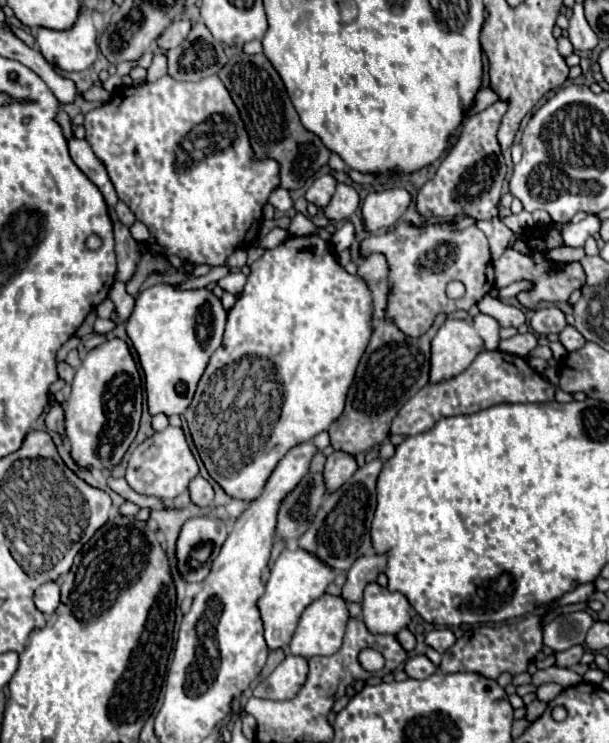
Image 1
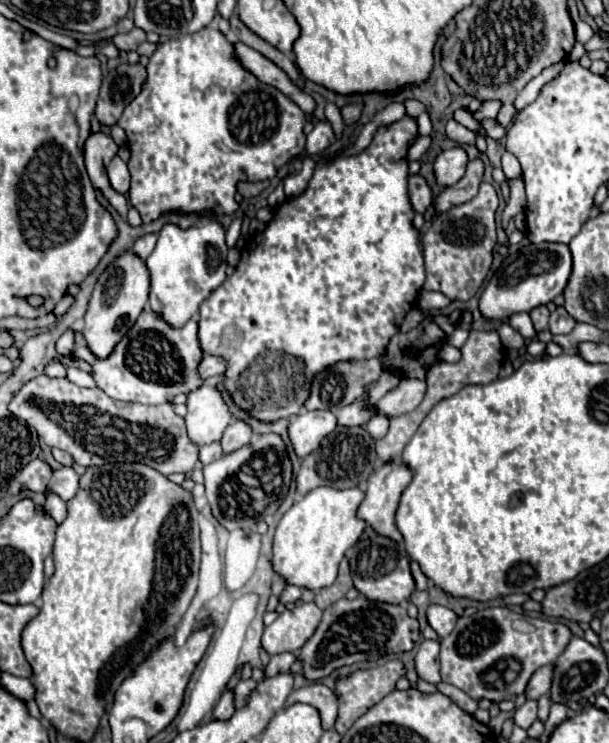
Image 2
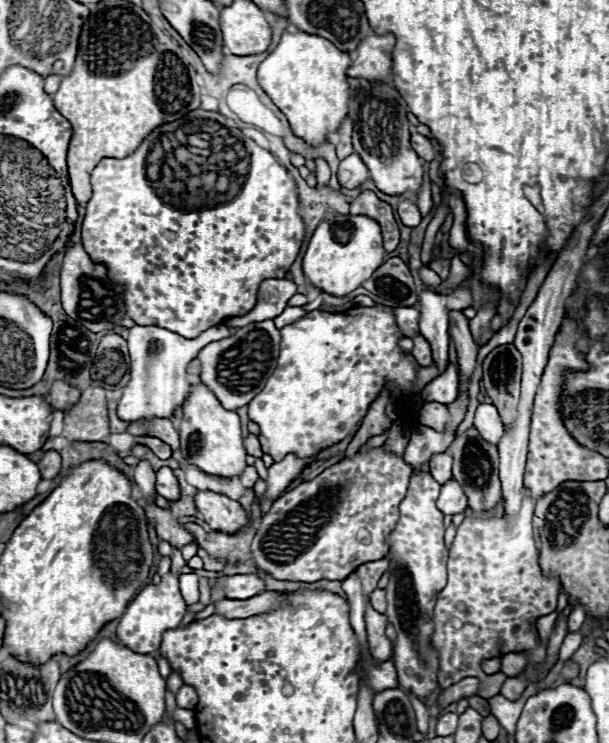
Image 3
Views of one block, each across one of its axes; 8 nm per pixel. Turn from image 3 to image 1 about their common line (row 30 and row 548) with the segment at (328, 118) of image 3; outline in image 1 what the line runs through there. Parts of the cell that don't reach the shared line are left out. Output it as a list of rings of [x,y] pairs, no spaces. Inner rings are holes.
[[[284,548],[270,570],[270,578],[266,582],[266,592],[258,600],[258,608],[264,622],[264,636],[270,650],[282,648],[290,642],[298,618],[308,604],[320,598],[326,592],[326,586],[334,580],[334,568],[328,568],[322,560],[316,560],[312,552],[304,552],[302,548]]]

